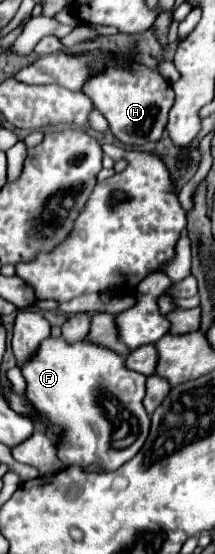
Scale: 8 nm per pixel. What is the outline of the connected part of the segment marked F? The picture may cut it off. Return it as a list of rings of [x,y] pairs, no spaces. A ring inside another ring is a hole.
[[[46,337],[20,369],[26,379],[26,397],[52,423],[64,429],[58,445],[58,459],[66,467],[86,467],[96,463],[106,471],[114,471],[130,461],[144,445],[150,431],[150,417],[142,405],[146,395],[146,375],[126,369],[124,355],[88,339],[66,343],[62,337]],[[106,393],[122,407],[114,419],[114,427],[100,405],[100,399]]]

